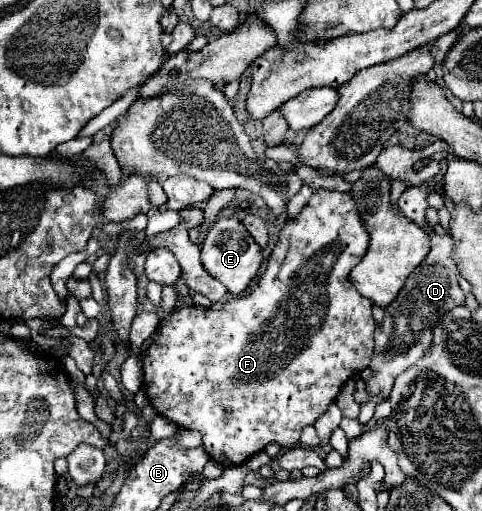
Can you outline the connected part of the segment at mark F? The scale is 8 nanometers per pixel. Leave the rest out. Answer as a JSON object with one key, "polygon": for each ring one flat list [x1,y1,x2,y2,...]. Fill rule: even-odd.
{"polygon":[[316,190,310,196,306,208,302,208,302,212,294,220,288,220,282,226,282,236,288,238,288,252,286,252,286,258,284,258,282,268,276,278,272,276,274,268,272,268,272,256,270,256,266,272,260,276,256,288,250,294,246,294,244,298,232,298,220,310,202,308,202,306,194,306,194,304,182,306,180,310,176,308,174,312,170,312,162,320,158,332,152,338,152,344,142,354,142,370,144,370,142,388,144,388,150,404,154,406,154,410,160,416,176,422,180,428,198,430,204,438,204,450,208,452,208,456,214,462,218,462,222,466,244,464,252,454,264,450,264,446,270,442,278,442,278,444,282,444,282,448,292,448,294,444,298,444,304,426,314,424,328,410,328,406,334,402,334,398,338,396,344,382,350,376,354,376,356,372,362,372,364,368,368,368,370,358,372,358,372,350,374,350,372,334,376,328,376,322,372,318,372,302,368,298,364,298,362,294,358,294,356,288,348,280,350,270,360,262,360,258,366,254,366,248,368,248,368,232,364,230,364,226,360,222,360,216,358,216,356,204,352,202,352,196,348,192]]}

